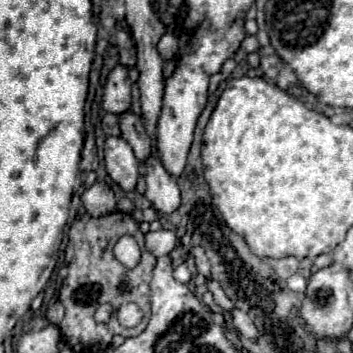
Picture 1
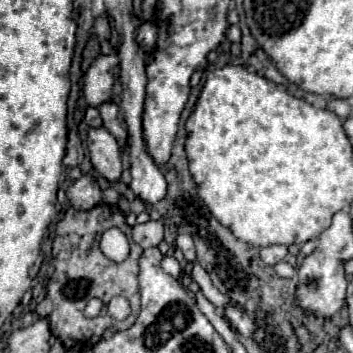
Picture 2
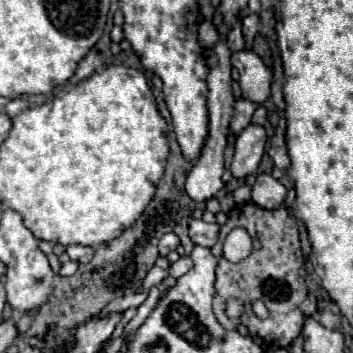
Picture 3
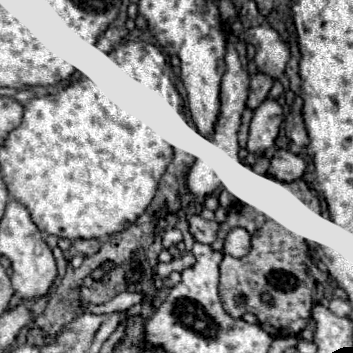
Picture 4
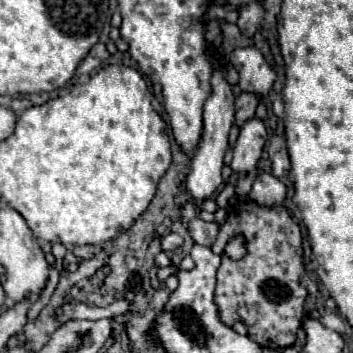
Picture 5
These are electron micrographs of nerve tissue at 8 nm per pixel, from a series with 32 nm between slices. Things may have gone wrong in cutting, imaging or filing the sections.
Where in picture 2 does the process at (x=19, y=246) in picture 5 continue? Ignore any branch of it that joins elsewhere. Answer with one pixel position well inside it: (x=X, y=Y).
(x=321, y=283)

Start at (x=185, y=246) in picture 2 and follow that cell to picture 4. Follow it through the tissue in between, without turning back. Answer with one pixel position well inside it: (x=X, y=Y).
(x=174, y=236)

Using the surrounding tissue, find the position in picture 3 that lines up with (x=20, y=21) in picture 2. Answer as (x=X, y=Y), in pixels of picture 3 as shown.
(x=332, y=21)

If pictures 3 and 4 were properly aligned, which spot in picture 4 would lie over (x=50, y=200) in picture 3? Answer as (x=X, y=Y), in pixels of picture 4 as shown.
(x=56, y=192)

